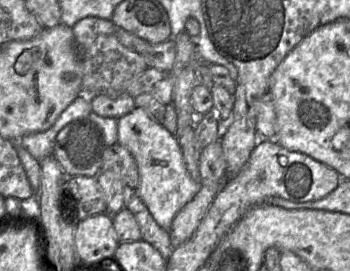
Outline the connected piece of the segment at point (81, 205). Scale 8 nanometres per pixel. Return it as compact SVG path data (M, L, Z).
M69 177L62 193L64 196L76 202L75 219L78 221L107 212L105 195L95 177Z

